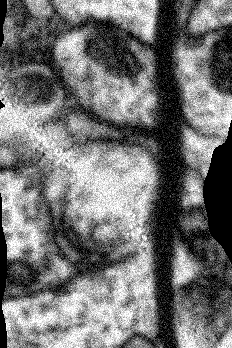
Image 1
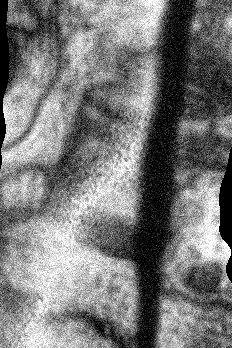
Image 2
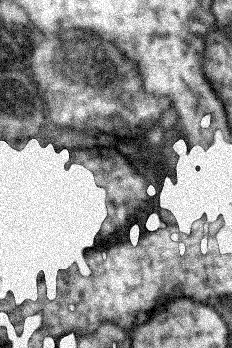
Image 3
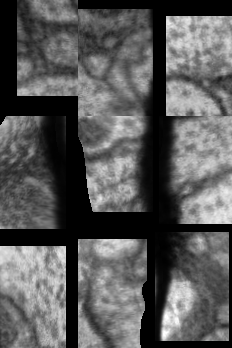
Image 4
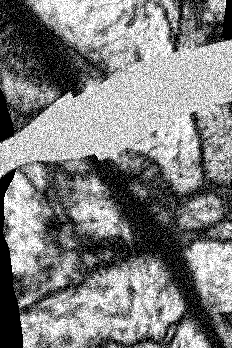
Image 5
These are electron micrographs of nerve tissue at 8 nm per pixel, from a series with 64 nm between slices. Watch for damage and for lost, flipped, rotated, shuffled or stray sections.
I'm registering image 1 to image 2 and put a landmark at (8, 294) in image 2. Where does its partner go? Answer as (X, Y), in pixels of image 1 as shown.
(214, 284)

